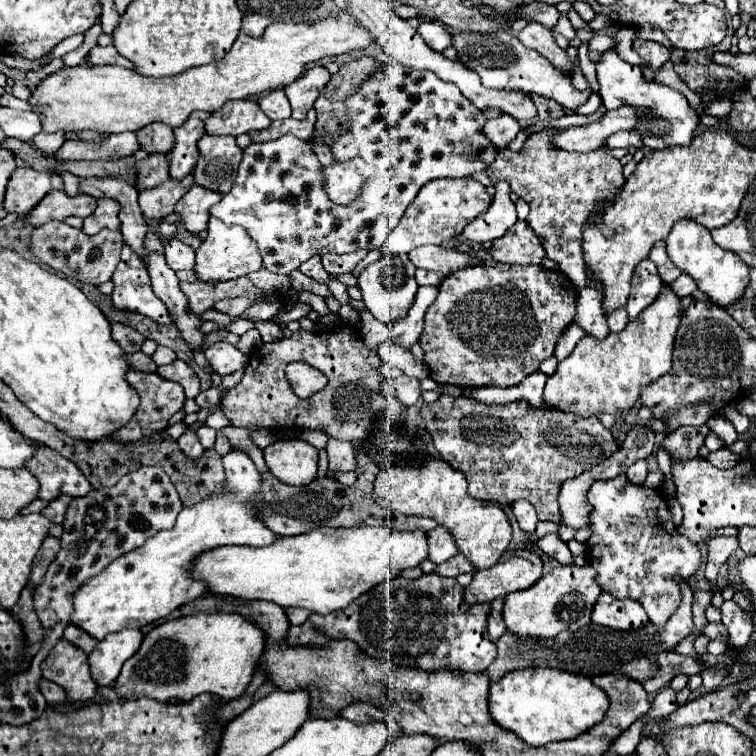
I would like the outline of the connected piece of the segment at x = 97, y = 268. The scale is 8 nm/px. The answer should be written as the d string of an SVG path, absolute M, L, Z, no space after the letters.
M46 222L44 226L34 228L30 236L30 250L42 264L64 274L66 278L74 278L78 282L86 282L92 286L100 286L102 282L108 282L112 278L120 262L122 246L124 240L118 230L116 232L100 230L98 234L88 236L82 230L68 226L66 222Z

